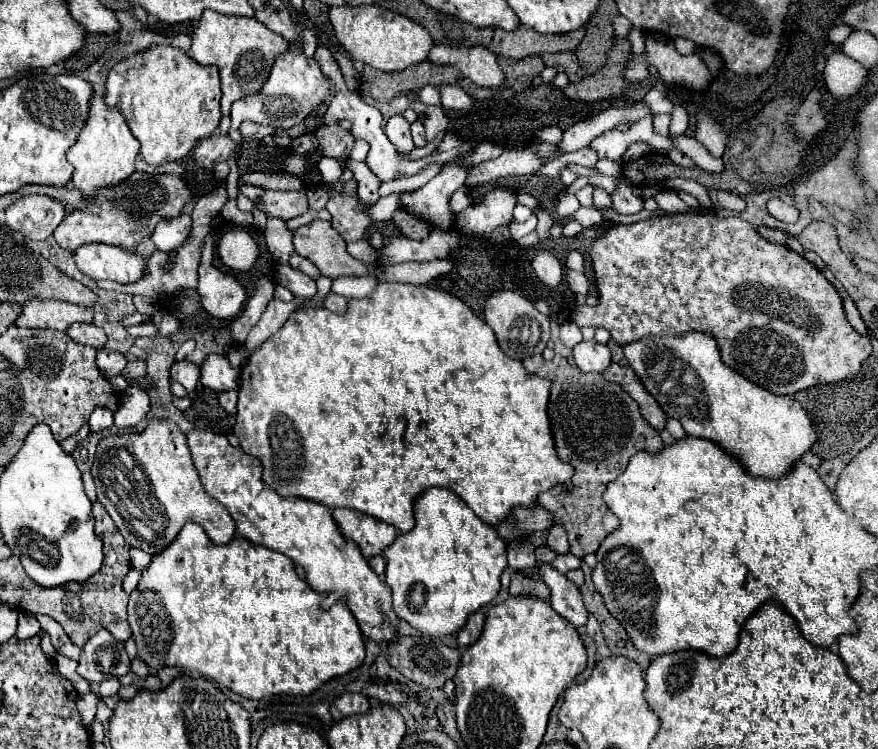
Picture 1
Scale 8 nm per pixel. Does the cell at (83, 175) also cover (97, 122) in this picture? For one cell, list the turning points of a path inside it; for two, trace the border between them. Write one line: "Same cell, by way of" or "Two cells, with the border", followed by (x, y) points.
Same cell, by way of (81, 162)

